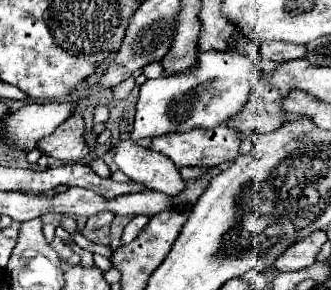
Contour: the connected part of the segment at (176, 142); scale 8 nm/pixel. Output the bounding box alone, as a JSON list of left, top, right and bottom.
[152,126,240,168]

